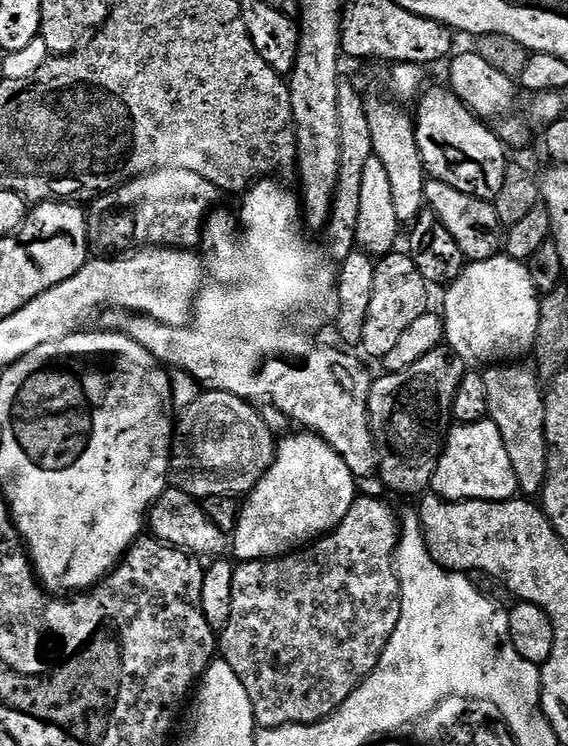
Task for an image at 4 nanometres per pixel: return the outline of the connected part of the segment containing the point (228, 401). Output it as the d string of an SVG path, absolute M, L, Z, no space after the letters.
M201 391L194 406L183 409L174 428L170 457L171 487L203 501L211 496L247 497L270 470L277 437L249 401L234 394Z

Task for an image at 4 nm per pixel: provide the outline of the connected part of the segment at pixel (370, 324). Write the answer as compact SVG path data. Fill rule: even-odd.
M393 250L376 260L374 291L370 294L370 310L366 314L366 327L362 330L359 343L366 355L382 358L390 354L390 350L394 350L404 331L415 320L422 318L422 314L430 311L428 291L428 280L422 278L418 266L414 266L414 258L407 251Z

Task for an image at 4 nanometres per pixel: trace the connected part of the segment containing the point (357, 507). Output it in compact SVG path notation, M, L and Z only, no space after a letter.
M361 495L337 528L315 542L274 560L245 560L235 565L234 606L230 622L219 633L218 652L246 686L260 728L317 724L334 714L378 666L400 617L395 565L400 533L400 521L390 505Z

